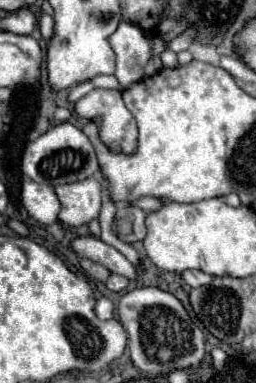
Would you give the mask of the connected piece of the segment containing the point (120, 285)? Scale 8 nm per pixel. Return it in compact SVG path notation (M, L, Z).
M112 274L112 276L108 278L106 286L108 286L108 290L112 290L112 292L122 292L122 290L128 288L128 278L118 276L118 274Z

